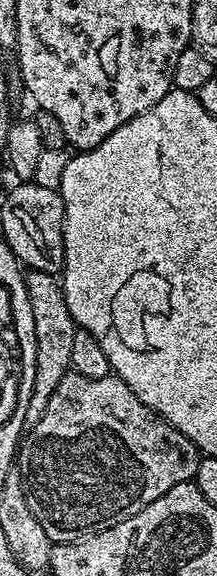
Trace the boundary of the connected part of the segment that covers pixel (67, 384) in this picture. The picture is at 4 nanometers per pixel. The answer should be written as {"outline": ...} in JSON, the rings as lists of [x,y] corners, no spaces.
{"outline":[[[71,372],[64,376],[64,380],[60,380],[56,392],[52,394],[52,400],[48,400],[48,408],[45,410],[44,416],[40,416],[40,424],[29,427],[16,455],[16,466],[22,472],[22,483],[28,496],[28,508],[32,508],[32,516],[36,516],[36,520],[40,520],[44,532],[48,532],[50,541],[57,544],[78,542],[81,538],[104,532],[108,528],[128,520],[128,516],[136,516],[136,512],[148,508],[148,504],[152,504],[152,500],[164,496],[164,492],[176,488],[176,484],[193,482],[199,457],[200,452],[194,447],[192,440],[188,440],[188,436],[184,436],[184,432],[180,432],[172,424],[168,424],[152,408],[145,406],[140,400],[140,396],[136,396],[136,392],[132,392],[132,388],[128,388],[128,384],[124,384],[124,380],[120,380],[116,376],[92,380],[88,376],[80,376]]]}

